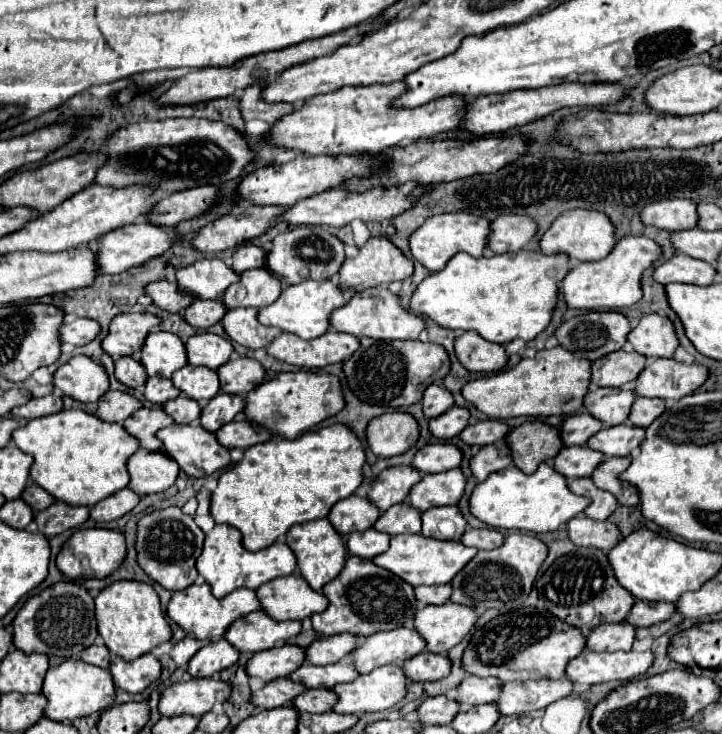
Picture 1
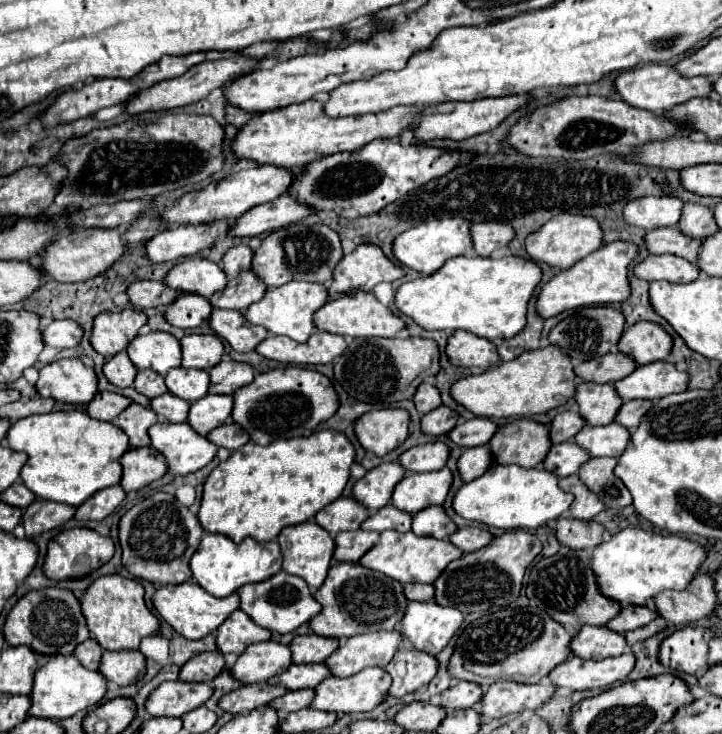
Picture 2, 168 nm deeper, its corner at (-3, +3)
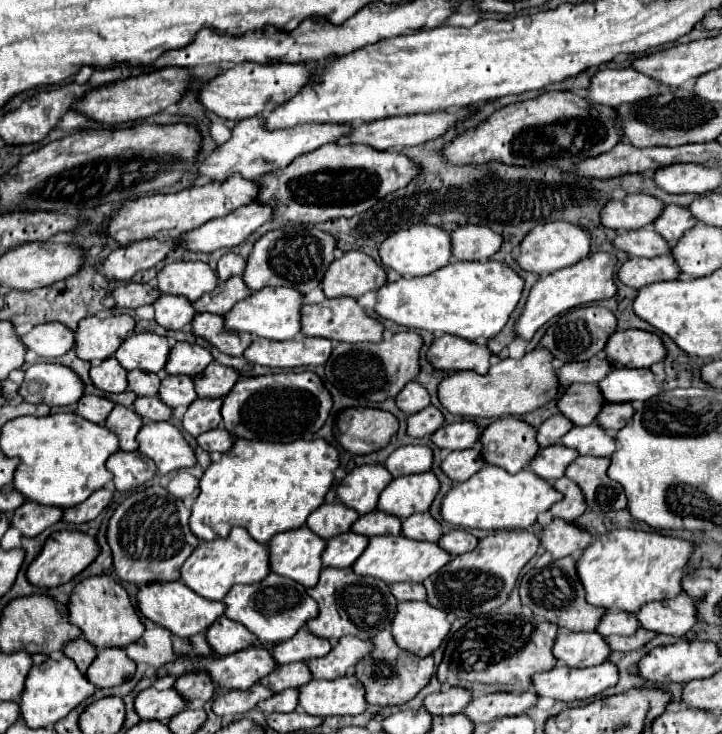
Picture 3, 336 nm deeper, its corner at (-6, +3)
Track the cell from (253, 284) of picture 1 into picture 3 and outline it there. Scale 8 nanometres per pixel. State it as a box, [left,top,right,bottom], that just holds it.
[192,277,252,315]

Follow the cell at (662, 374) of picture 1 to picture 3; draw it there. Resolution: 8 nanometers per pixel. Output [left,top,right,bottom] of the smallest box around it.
[598,369,662,403]

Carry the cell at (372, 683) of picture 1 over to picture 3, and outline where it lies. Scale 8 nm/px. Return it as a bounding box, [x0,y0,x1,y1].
[300,675,366,717]

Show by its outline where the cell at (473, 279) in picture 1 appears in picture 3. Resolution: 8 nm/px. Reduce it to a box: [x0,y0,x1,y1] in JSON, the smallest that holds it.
[376,261,524,341]

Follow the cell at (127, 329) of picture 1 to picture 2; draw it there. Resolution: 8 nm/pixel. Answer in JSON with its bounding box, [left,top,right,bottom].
[91,309,145,357]

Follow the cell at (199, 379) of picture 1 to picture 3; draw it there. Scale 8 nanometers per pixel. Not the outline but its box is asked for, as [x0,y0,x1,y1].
[158,375,198,407]

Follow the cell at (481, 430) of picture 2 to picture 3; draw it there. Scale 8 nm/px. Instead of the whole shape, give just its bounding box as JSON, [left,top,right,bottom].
[432,421,482,451]

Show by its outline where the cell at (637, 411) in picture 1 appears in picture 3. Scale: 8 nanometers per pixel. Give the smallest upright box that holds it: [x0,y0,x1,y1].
[598,403,634,431]

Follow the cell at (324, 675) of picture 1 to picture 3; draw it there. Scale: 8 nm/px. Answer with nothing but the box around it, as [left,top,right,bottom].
[262,663,312,693]

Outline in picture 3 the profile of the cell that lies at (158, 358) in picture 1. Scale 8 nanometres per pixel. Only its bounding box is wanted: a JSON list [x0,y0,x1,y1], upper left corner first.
[116,331,170,373]

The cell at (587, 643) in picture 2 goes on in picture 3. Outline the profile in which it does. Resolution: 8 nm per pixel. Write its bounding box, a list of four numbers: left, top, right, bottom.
[554,629,610,667]

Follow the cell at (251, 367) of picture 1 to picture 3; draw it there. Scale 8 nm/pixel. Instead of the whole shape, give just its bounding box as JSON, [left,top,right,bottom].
[194,363,240,397]

